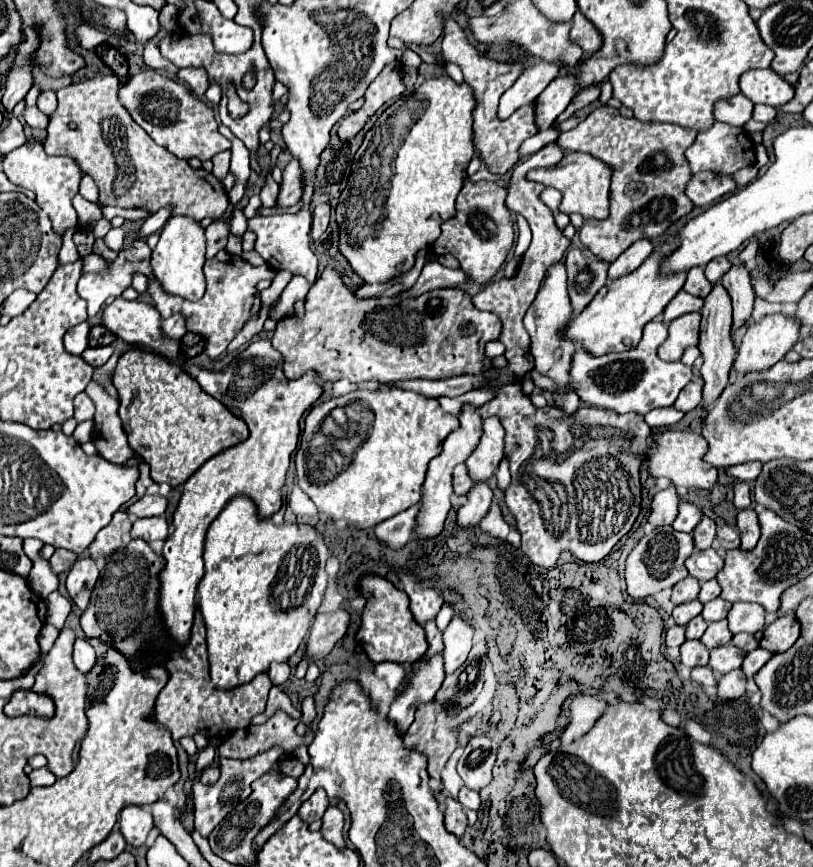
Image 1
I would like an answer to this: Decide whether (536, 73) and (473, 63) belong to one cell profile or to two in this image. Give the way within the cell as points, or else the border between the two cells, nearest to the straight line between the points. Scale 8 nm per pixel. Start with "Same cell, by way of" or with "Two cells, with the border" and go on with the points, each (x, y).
Two cells, with the border (523, 70), (519, 78), (514, 81), (514, 84), (500, 97), (496, 115), (501, 120), (506, 120), (522, 106), (534, 103)

